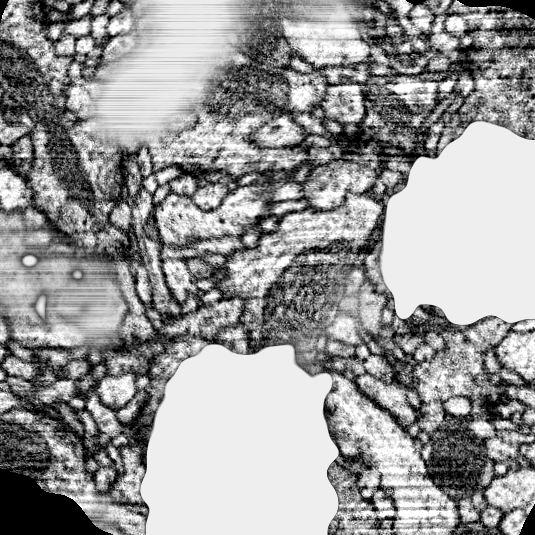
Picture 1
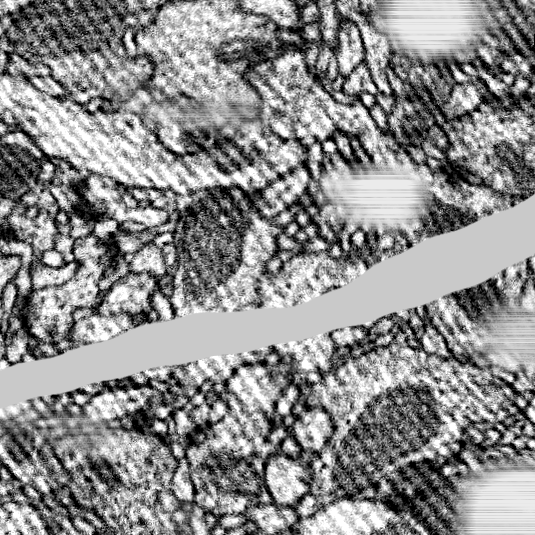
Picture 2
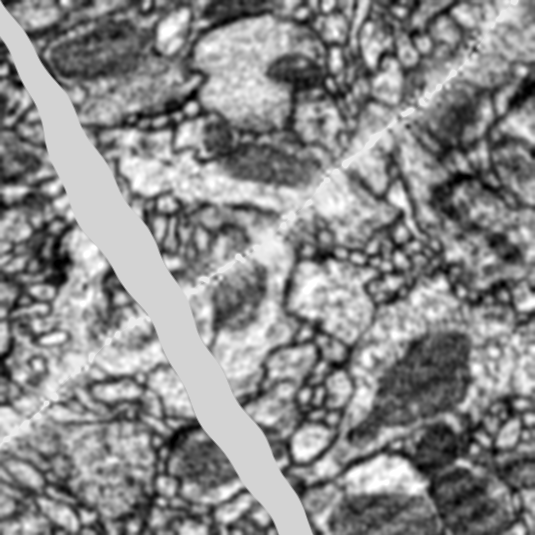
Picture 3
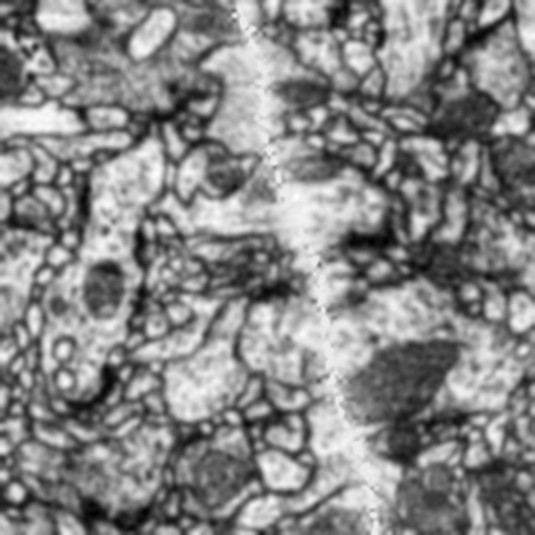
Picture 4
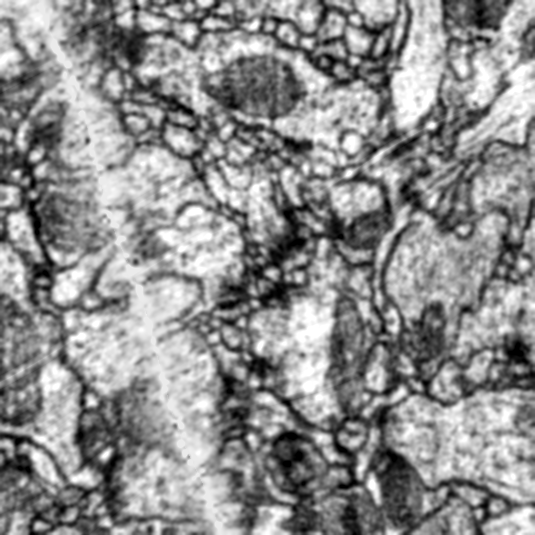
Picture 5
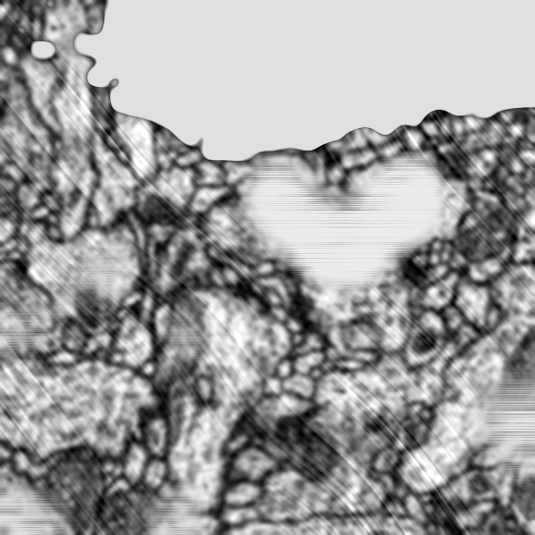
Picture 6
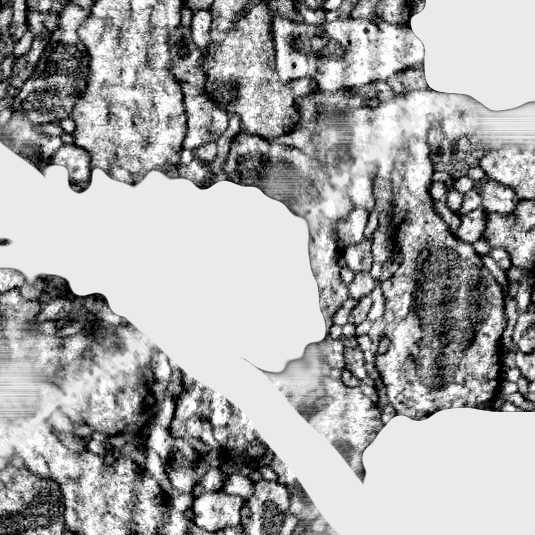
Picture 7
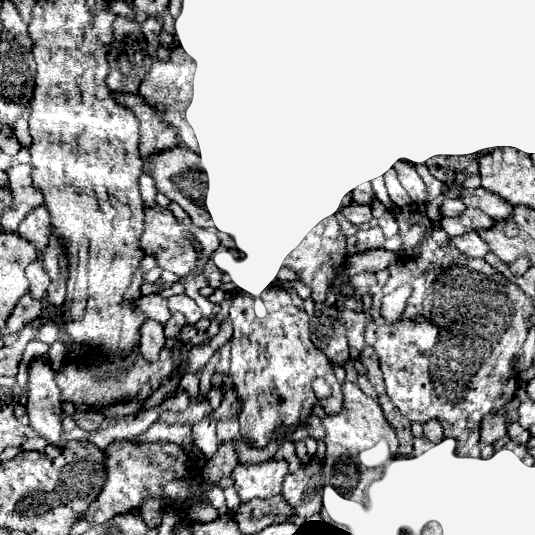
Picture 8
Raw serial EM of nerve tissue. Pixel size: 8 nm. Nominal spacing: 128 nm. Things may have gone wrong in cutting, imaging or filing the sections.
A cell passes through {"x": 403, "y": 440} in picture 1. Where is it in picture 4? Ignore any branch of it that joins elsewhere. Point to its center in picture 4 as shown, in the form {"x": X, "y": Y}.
{"x": 321, "y": 201}

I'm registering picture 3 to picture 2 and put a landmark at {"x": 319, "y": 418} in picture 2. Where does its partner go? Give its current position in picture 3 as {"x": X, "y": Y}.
{"x": 353, "y": 369}

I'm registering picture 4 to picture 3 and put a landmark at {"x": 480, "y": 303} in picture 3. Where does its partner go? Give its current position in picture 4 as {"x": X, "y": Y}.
{"x": 467, "y": 324}

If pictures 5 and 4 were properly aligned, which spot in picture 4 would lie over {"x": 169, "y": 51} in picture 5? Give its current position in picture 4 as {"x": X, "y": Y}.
{"x": 62, "y": 387}

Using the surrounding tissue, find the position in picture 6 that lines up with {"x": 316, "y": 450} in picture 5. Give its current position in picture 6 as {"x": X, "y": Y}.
{"x": 173, "y": 440}

